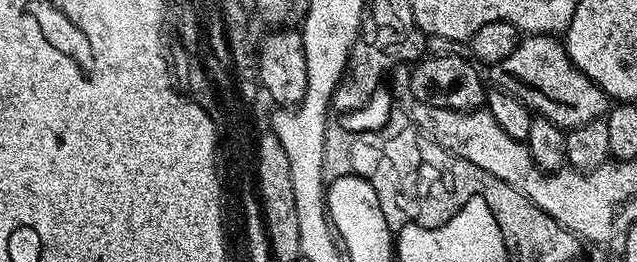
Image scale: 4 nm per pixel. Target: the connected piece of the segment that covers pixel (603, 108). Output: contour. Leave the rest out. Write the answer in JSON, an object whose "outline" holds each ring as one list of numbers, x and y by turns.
{"outline":[[528,35,520,42,520,46,502,59,502,63,491,66,491,84,504,90,505,93,512,93,520,102,528,106,533,114,550,119,559,129,570,130,577,125,585,125,591,121,603,118,610,108,610,98,596,86,589,77,572,65,568,58,568,51,564,48,563,40,552,35]]}

